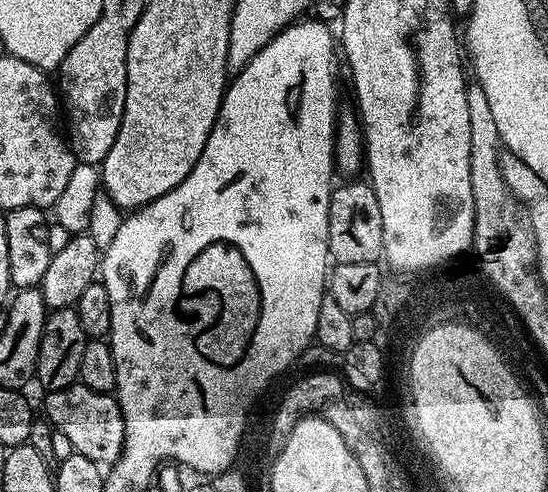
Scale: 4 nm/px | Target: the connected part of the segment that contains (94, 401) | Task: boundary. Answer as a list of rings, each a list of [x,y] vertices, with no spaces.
[[[78,381],[65,389],[46,392],[43,407],[47,410],[46,422],[69,437],[69,445],[77,454],[83,454],[98,465],[110,465],[123,452],[125,423],[121,417],[119,400],[114,394],[106,395],[89,389]]]

